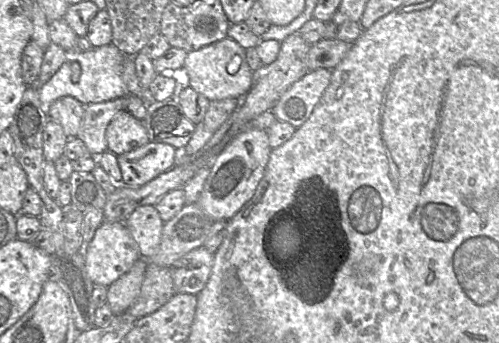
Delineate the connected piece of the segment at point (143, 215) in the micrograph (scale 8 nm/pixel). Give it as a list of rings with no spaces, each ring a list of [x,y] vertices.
[[[155,206],[136,208],[125,221],[125,225],[139,246],[140,258],[151,258],[160,246],[164,225]]]

